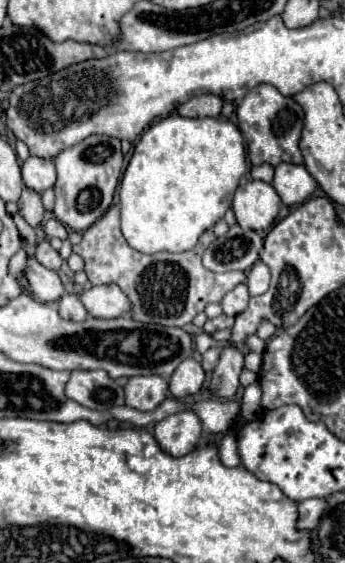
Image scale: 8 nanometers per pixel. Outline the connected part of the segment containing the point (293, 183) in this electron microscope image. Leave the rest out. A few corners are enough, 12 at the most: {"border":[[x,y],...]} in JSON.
{"border":[[279,164],[273,188],[285,206],[317,188],[305,166]]}

